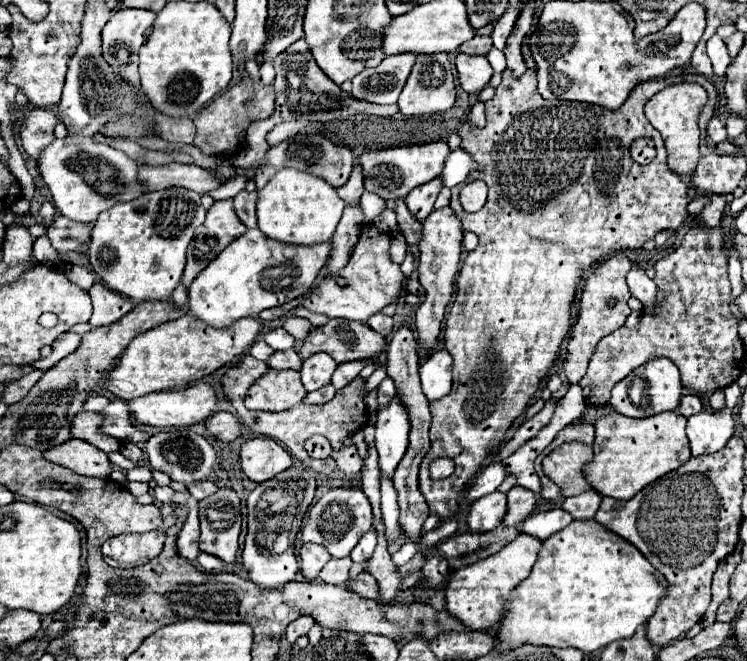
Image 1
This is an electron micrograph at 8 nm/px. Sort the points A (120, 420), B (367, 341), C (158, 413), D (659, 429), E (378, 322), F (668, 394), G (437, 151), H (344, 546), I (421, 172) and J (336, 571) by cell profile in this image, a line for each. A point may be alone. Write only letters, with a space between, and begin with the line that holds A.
A
B
C
D
E
F
G I
H
J

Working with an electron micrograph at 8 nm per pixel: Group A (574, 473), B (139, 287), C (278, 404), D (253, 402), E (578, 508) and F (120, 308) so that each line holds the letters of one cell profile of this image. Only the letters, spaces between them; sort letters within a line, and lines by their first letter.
A
B
C D
E
F

